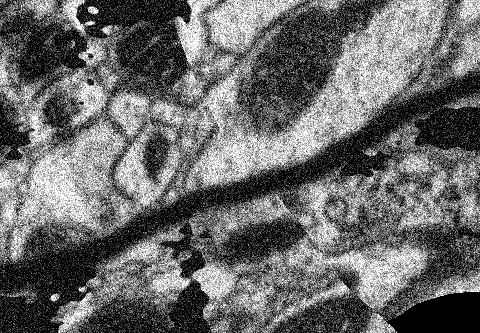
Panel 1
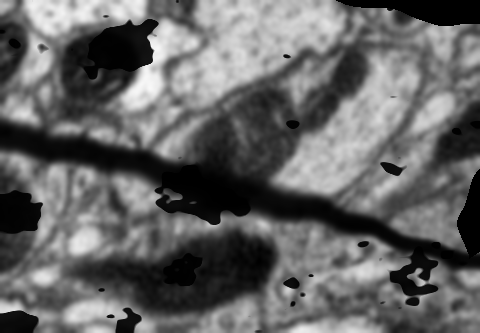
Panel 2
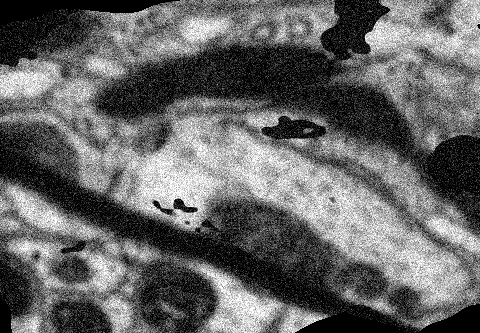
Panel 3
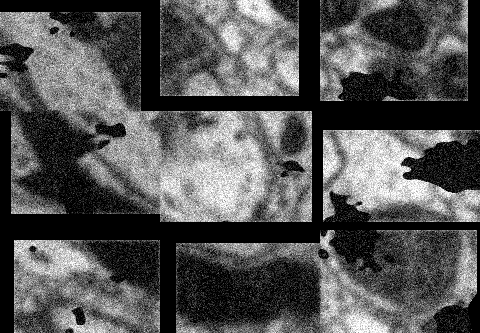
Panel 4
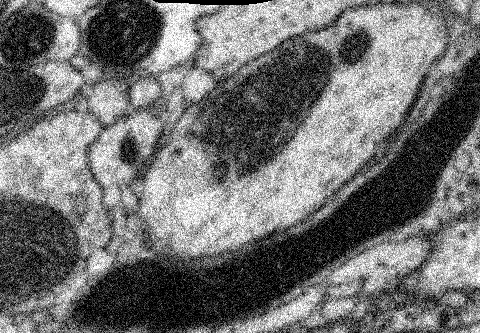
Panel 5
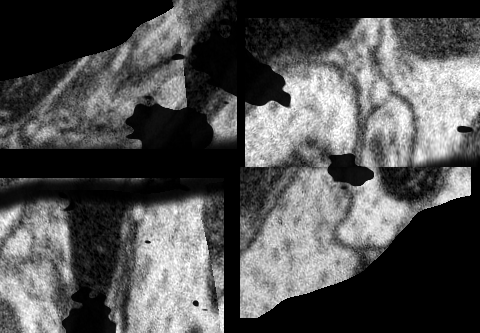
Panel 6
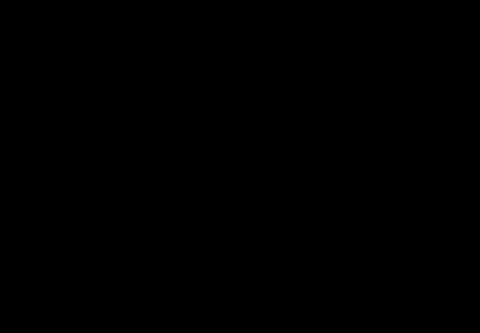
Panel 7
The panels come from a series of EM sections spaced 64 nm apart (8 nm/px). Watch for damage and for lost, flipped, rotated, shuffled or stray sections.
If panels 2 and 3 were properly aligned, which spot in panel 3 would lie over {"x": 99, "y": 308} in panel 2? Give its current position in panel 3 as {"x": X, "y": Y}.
{"x": 132, "y": 71}

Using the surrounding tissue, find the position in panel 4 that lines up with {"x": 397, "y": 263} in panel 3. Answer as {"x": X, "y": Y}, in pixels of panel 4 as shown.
{"x": 42, "y": 23}

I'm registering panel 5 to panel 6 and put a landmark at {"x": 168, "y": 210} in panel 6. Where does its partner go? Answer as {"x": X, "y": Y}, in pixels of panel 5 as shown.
{"x": 332, "y": 159}

